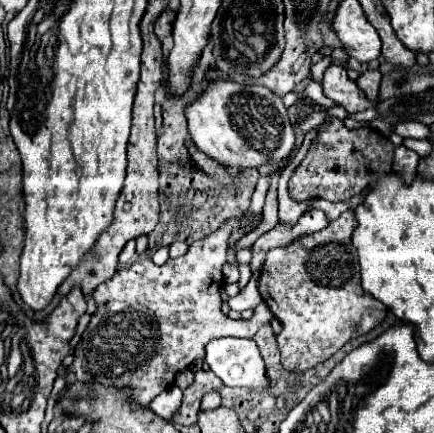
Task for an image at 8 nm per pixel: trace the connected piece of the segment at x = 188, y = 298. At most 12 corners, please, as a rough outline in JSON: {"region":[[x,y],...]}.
{"region":[[243,212],[155,266],[139,256],[91,294],[67,386],[131,388],[149,406],[213,338],[273,320],[221,312]]}

